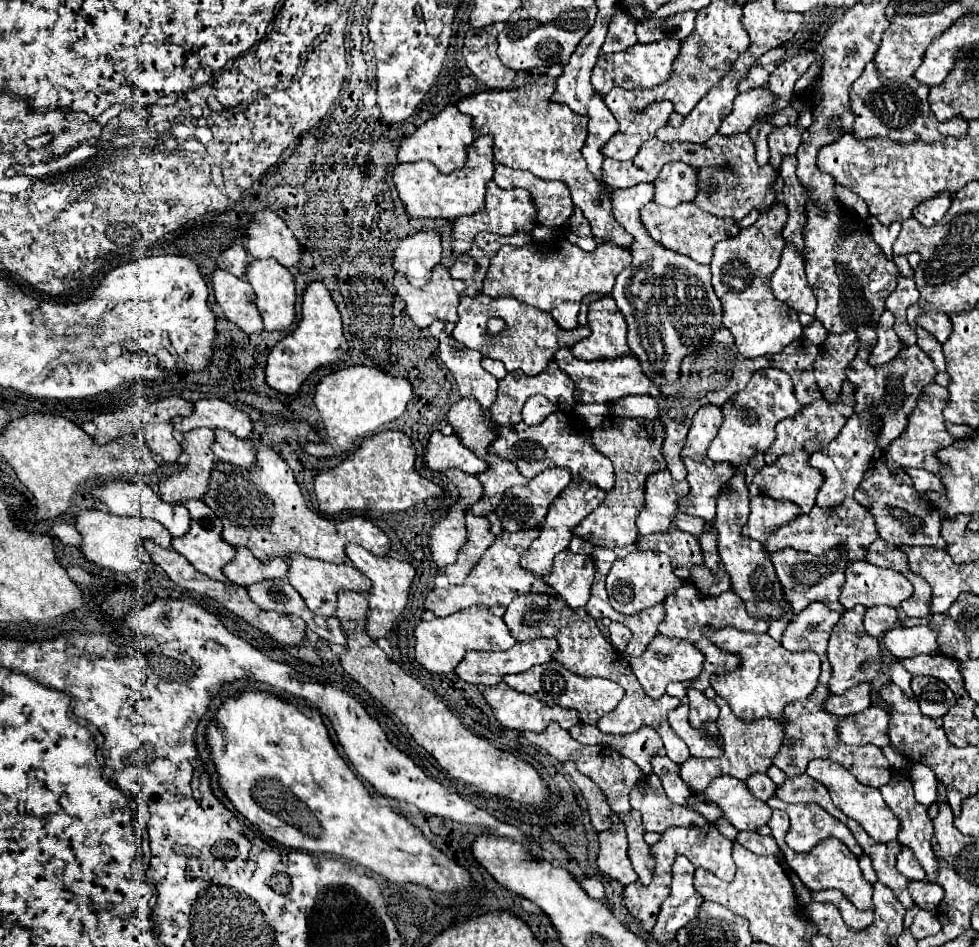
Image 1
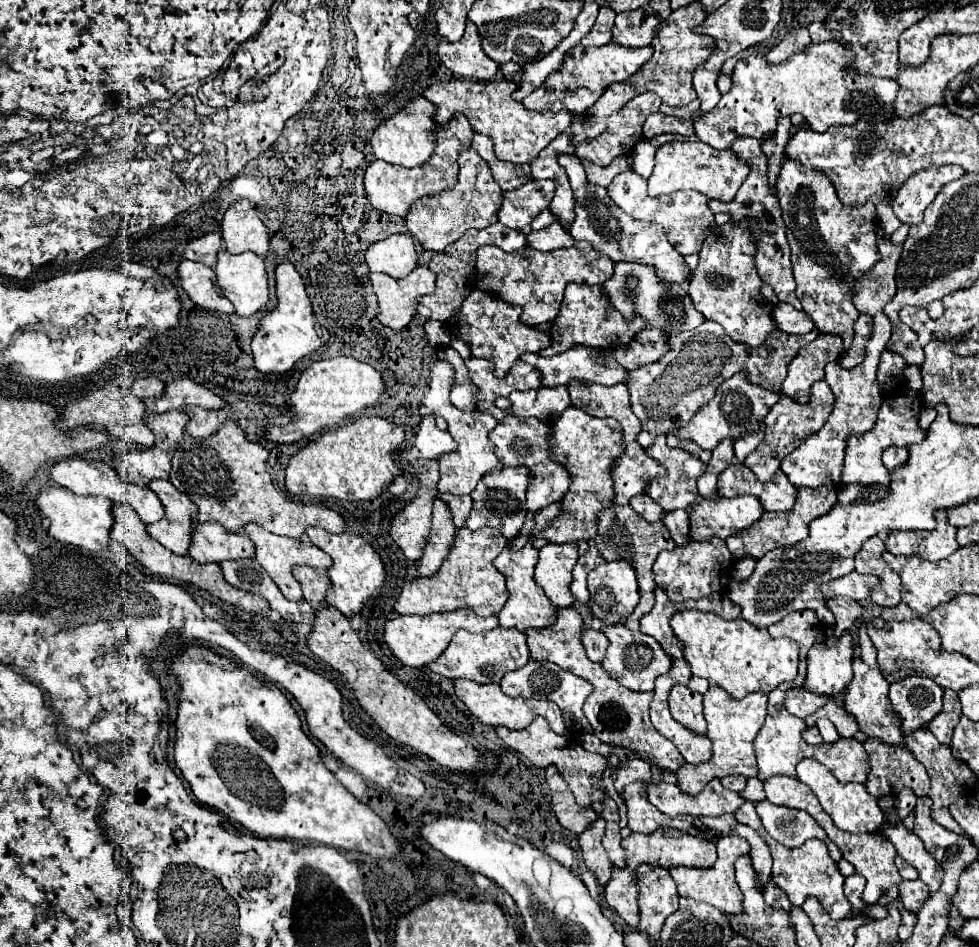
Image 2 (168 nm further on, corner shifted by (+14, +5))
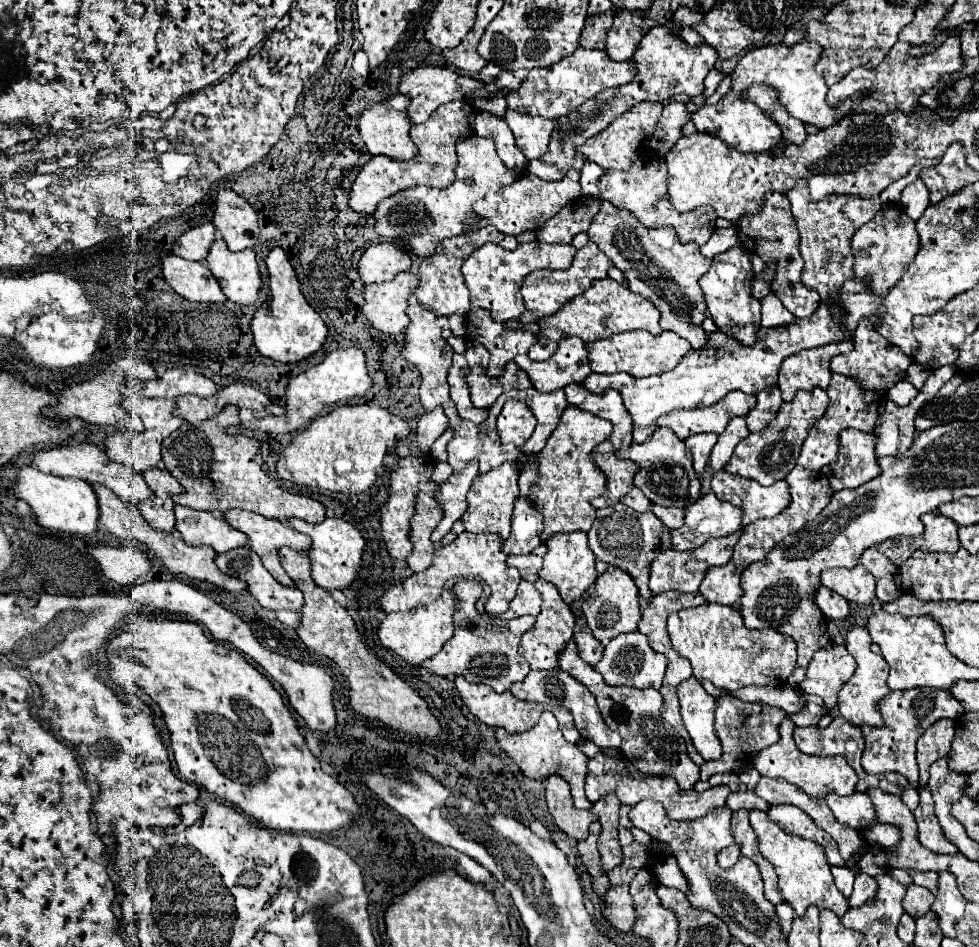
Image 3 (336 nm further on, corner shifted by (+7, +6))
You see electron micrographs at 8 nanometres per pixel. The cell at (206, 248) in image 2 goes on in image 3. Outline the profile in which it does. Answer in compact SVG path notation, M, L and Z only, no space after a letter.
M209 222L203 226L197 226L183 236L179 236L173 244L173 254L185 258L185 260L197 260L205 262L209 256L209 248L213 244L213 238L217 234L217 228Z

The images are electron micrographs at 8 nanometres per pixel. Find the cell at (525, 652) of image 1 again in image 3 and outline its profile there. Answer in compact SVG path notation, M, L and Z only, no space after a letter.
M459 580L455 584L455 594L459 598L459 606L453 616L455 636L443 646L443 650L439 654L435 654L431 660L425 660L423 666L429 672L445 676L445 678L463 676L469 682L487 684L495 692L505 692L505 690L509 690L509 686L513 682L519 682L529 672L529 664L519 656L517 648L519 648L521 634L533 628L535 616L499 620L489 614L479 614L475 610L477 588L481 588L481 584L477 584L473 580Z

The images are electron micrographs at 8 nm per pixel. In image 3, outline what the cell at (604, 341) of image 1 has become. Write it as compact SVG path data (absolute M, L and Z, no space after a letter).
M611 278L593 280L591 288L575 296L569 304L565 304L553 316L543 318L539 326L541 326L539 342L529 350L531 360L547 360L547 356L553 356L553 352L557 350L557 344L565 336L579 336L583 342L597 342L613 334L627 332L627 330L649 330L651 334L661 332L659 310L649 300L645 300L641 294L629 292L627 286L621 286L619 282Z

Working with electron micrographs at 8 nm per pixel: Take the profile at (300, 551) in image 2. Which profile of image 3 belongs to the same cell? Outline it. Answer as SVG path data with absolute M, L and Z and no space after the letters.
M229 510L229 512L225 512L225 520L233 528L237 528L237 530L241 530L241 532L245 532L249 536L249 548L261 558L263 566L273 574L273 578L277 582L281 582L281 584L285 584L289 588L295 588L293 580L285 574L285 570L283 570L283 566L279 562L279 548L289 546L289 548L299 550L299 552L305 554L309 550L309 536L305 536L305 534L301 534L301 532L289 528L289 526L283 526L283 522L279 522L279 520L271 520L271 518L265 518L265 516L259 516L255 512L247 512L247 510Z

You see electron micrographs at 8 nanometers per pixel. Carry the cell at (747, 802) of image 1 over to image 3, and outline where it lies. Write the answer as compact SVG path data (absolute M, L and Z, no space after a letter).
M597 754L595 758L589 760L589 774L585 780L585 794L591 802L597 802L601 796L615 792L621 804L637 804L643 798L645 800L655 800L661 802L667 810L667 816L673 820L695 820L705 816L705 812L713 808L725 806L727 796L731 794L731 788L725 786L713 786L707 792L695 792L695 790L681 790L677 788L677 782L671 780L669 776L645 776L633 764L625 758L609 758L605 754Z

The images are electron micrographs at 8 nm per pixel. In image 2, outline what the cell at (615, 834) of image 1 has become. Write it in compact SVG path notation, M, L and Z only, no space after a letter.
M598 817L578 837L578 843L582 849L582 857L586 861L586 867L596 875L598 883L604 887L610 881L612 865L606 861L606 851L602 849L602 833L604 833L604 821Z

